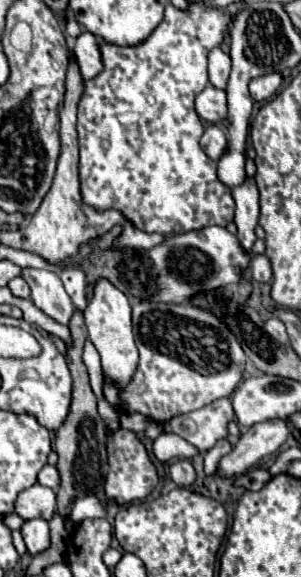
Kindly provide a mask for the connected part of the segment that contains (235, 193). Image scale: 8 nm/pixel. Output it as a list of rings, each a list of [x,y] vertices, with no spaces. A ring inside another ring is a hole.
[[[248,177],[242,185],[232,189],[232,197],[236,201],[236,215],[234,215],[234,223],[238,225],[236,235],[242,247],[250,253],[250,247],[256,241],[254,227],[258,225],[258,217],[260,217],[260,193],[256,181]]]

